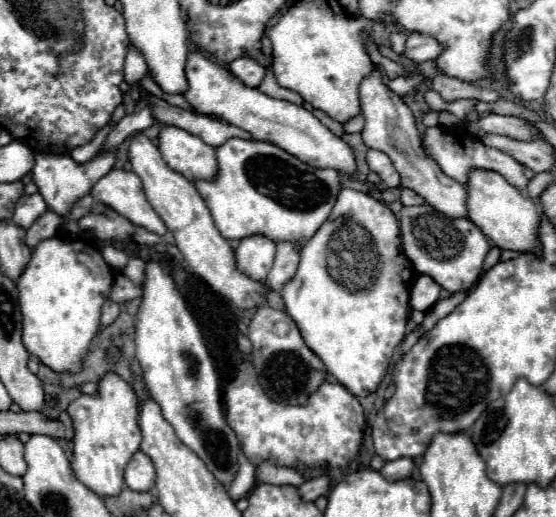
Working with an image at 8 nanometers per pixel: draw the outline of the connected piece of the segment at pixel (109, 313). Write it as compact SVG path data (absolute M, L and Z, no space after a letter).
M108 299L108 301L104 303L102 313L104 313L104 317L102 317L102 325L100 325L100 329L104 329L104 327L108 327L108 325L114 323L114 319L116 319L118 313L120 313L120 307L118 307L114 301Z

